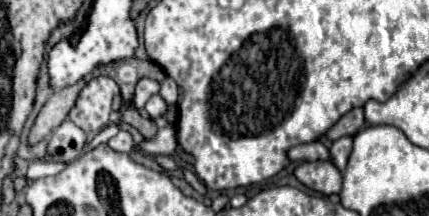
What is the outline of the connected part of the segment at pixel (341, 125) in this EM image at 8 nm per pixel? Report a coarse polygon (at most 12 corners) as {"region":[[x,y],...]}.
{"region":[[353,108],[325,132],[329,140],[353,136],[365,124],[363,108]]}

